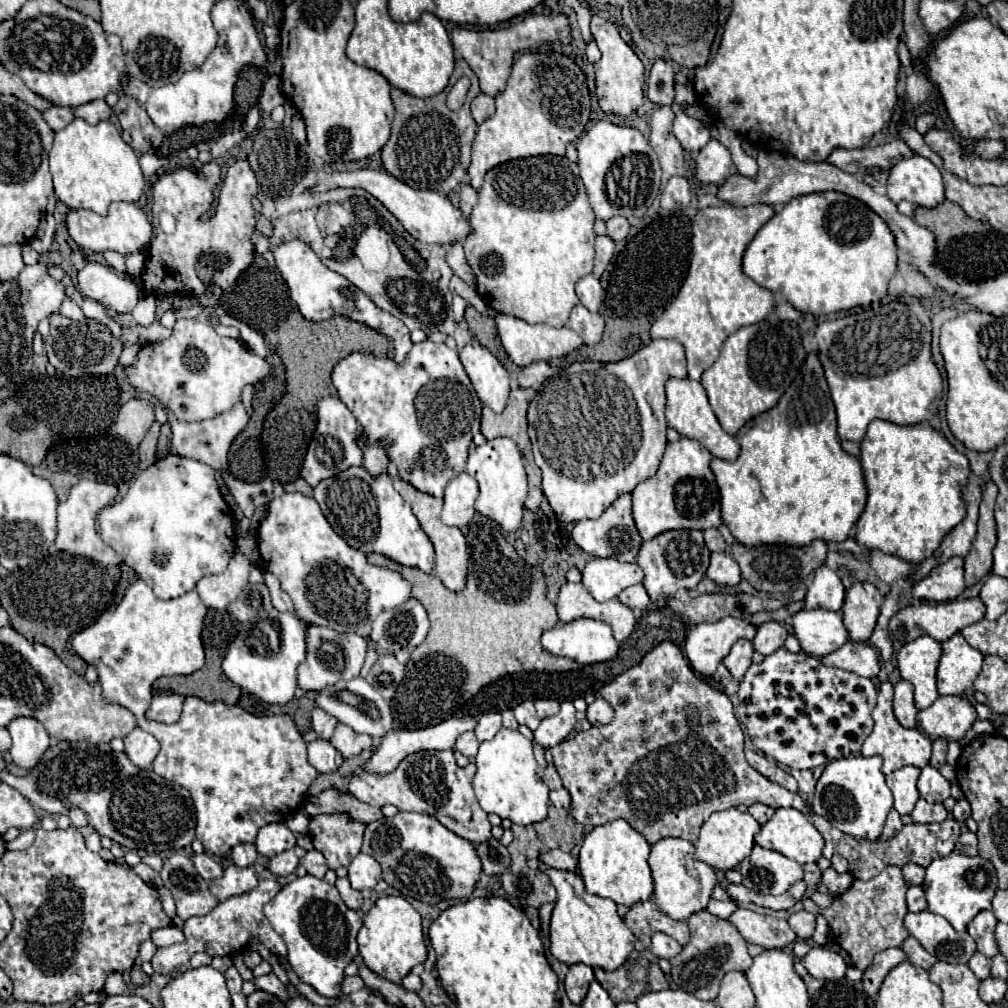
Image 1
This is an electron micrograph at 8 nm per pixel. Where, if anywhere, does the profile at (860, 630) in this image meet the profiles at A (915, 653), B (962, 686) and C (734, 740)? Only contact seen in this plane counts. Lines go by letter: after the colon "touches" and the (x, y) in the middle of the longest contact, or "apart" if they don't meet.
A: apart
B: apart
C: apart

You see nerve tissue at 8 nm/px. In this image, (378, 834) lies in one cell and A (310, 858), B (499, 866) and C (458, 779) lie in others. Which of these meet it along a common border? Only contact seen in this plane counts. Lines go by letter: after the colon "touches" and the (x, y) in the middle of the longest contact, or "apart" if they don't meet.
A: apart
B: touches (478, 858)
C: touches (441, 824)

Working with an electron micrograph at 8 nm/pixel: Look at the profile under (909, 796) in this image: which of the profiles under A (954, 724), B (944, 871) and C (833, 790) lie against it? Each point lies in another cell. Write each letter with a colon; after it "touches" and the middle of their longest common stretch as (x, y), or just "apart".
A: apart
B: apart
C: touches (890, 791)

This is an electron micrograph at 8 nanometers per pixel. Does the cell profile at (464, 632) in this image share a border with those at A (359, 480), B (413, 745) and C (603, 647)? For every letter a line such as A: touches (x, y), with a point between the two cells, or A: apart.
A: touches (398, 562)
B: touches (424, 727)
C: touches (548, 651)

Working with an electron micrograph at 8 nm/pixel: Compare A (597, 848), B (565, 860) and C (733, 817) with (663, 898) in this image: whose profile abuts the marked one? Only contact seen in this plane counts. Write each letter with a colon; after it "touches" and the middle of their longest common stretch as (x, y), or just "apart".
A: touches (650, 871)
B: apart
C: touches (702, 861)

